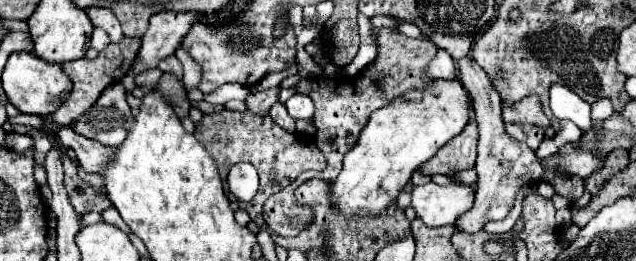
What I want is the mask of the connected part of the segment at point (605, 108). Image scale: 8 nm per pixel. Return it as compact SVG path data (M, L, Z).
M599 99L597 103L593 103L591 105L593 109L591 109L591 127L593 129L597 129L597 137L601 135L601 123L605 121L605 119L609 119L611 115L613 115L613 105L611 105L611 101L609 99Z

